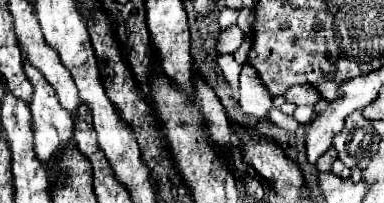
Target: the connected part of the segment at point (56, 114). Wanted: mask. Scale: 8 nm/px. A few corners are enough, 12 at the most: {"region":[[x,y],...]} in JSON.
{"region":[[23,64],[33,98],[29,110],[35,154],[51,166],[73,138],[73,116],[53,86]]}

